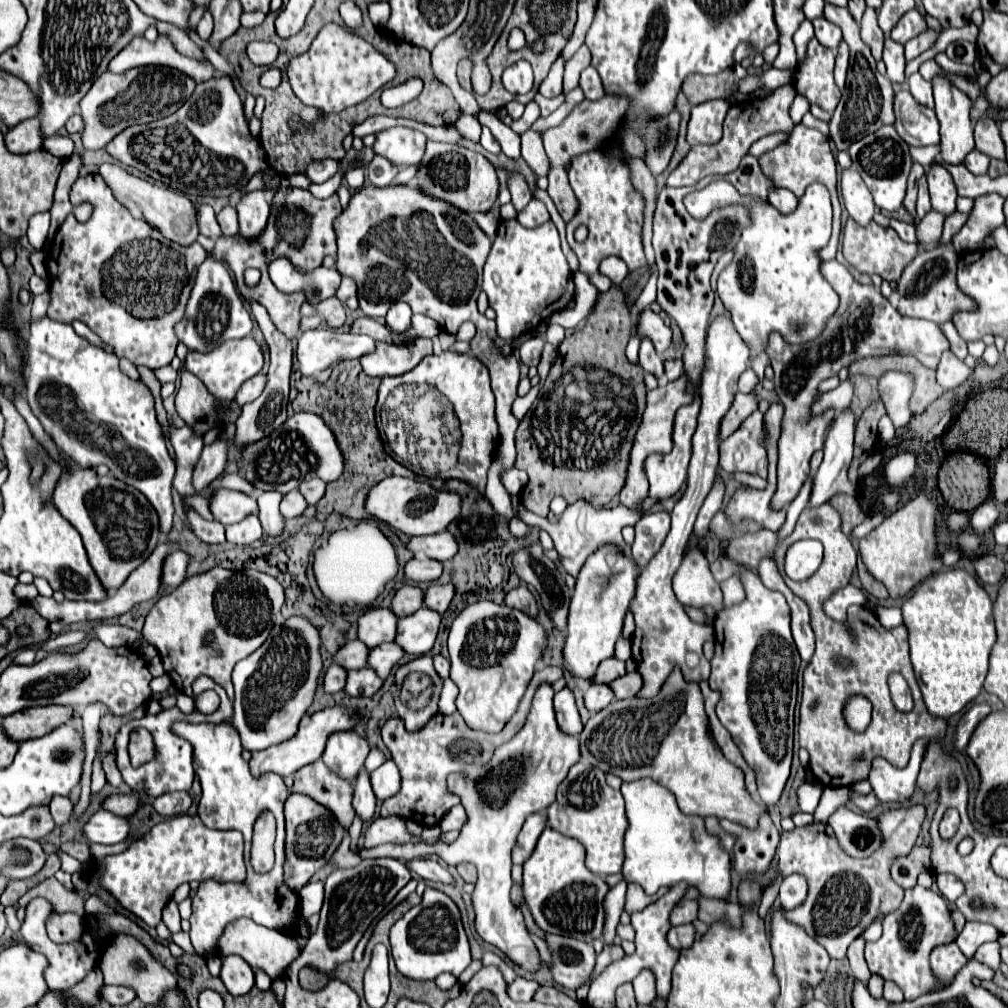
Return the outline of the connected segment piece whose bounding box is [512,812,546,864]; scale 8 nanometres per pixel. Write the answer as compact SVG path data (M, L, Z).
M538 812L538 814L530 814L530 818L526 818L526 822L518 834L516 846L512 850L512 862L514 864L522 864L524 858L532 854L536 840L540 838L544 828L546 828L546 816L544 814Z

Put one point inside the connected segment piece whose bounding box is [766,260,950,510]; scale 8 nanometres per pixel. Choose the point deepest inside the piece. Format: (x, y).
(865, 324)

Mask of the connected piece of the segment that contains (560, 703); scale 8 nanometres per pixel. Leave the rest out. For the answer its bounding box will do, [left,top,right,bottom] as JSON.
[554,686,582,734]

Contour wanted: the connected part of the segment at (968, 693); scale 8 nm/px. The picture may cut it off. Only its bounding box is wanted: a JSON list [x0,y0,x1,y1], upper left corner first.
[902,570,996,718]

